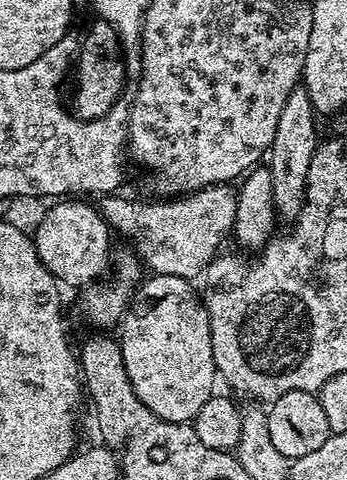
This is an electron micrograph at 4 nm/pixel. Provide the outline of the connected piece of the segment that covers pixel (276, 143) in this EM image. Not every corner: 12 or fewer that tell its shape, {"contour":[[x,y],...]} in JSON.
{"contour":[[296,87],[269,150],[273,203],[294,223],[321,136],[307,90]]}

